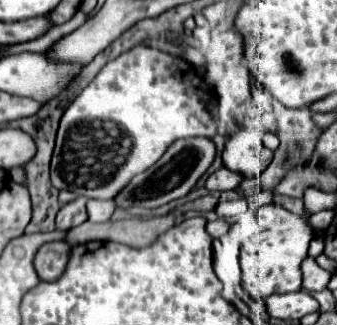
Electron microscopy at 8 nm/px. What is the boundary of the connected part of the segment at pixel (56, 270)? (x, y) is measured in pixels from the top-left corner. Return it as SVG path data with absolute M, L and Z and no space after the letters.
M51 241L41 245L35 255L35 269L43 281L55 281L63 275L69 259L71 259L73 245L67 241Z

